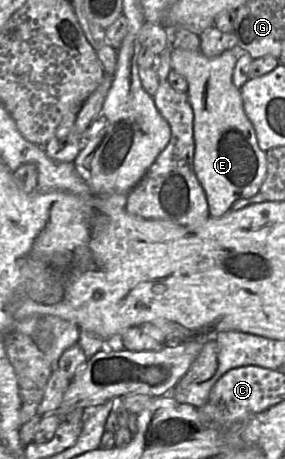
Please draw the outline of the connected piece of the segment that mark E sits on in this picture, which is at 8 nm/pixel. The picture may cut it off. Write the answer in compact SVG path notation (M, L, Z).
M238 45L212 58L205 56L200 50L172 49L171 52L171 68L183 75L188 82L186 94L194 114L194 172L205 192L209 215L213 218L225 215L235 201L257 194L267 172L266 152L258 146L254 127L244 111L240 88L232 81L235 64L243 52Z

